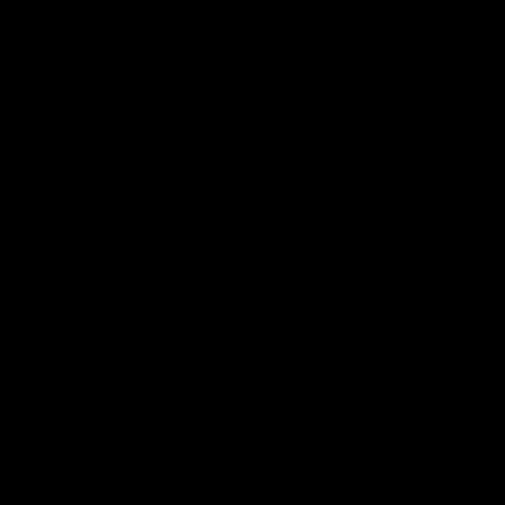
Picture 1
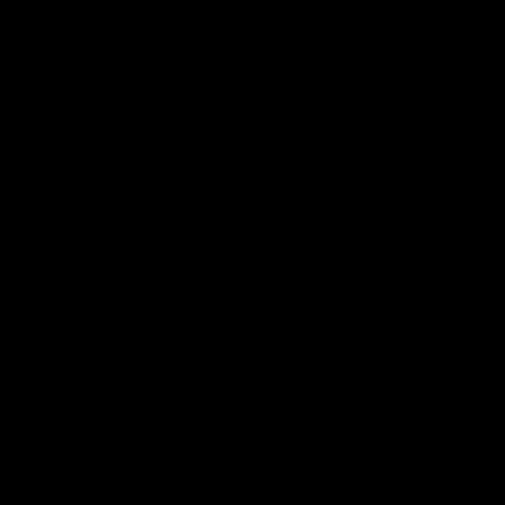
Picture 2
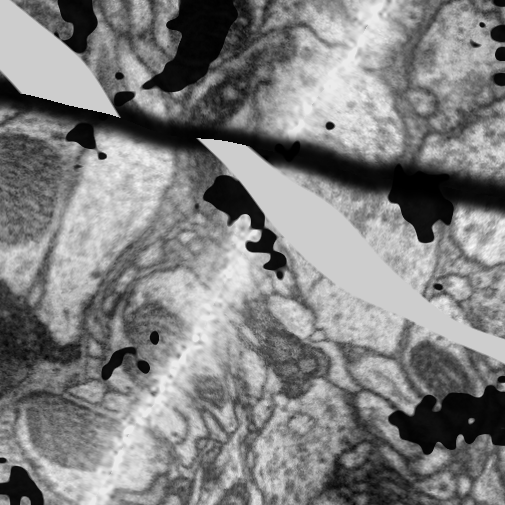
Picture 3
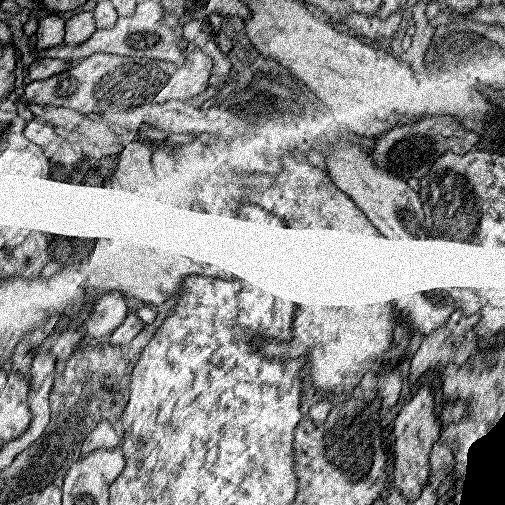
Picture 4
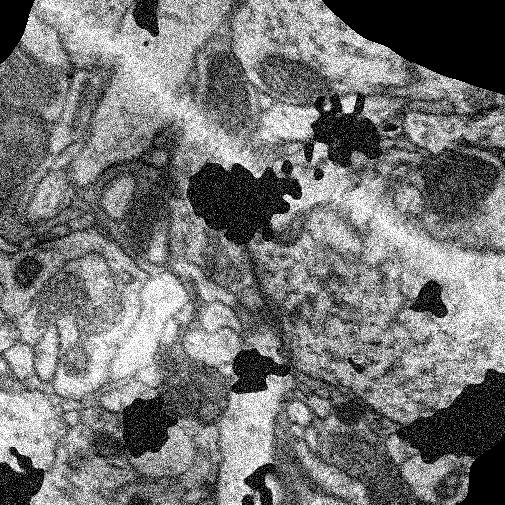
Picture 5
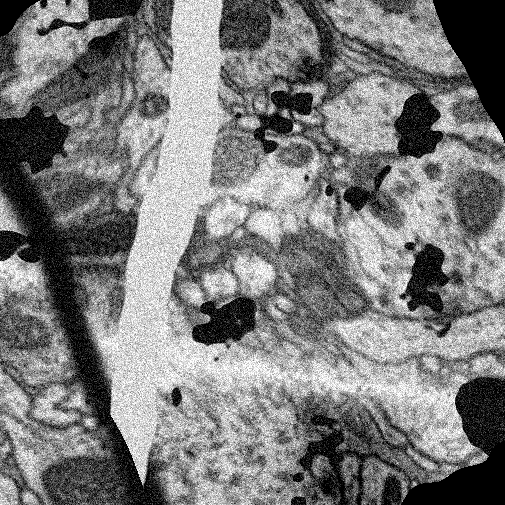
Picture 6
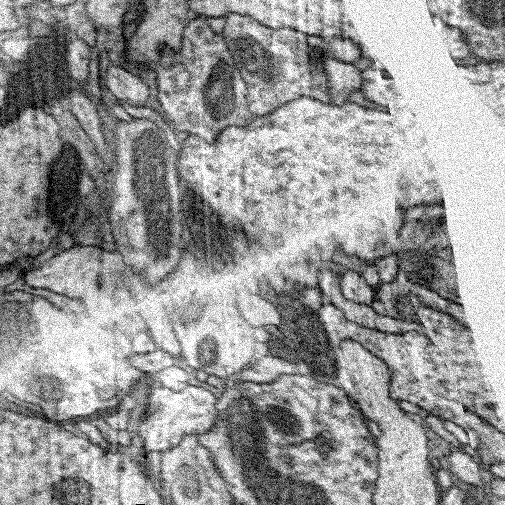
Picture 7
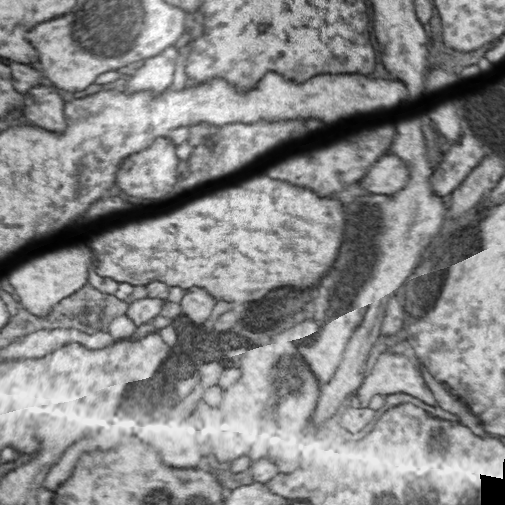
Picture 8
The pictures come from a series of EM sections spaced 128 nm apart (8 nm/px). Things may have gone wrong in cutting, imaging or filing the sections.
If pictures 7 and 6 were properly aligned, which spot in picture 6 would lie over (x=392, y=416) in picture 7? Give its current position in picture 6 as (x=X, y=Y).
(x=437, y=342)

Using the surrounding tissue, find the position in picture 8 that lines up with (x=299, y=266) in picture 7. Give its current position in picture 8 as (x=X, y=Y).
(x=190, y=313)

